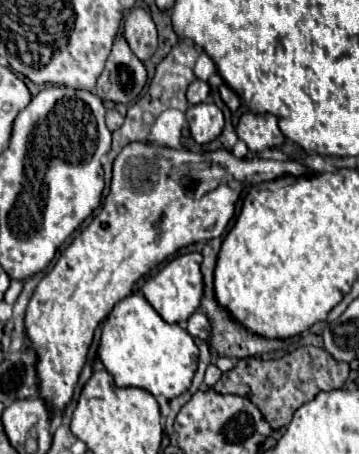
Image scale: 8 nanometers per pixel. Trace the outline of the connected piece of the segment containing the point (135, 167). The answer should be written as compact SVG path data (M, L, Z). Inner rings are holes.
M132 142L122 148L122 152L114 160L110 194L106 196L100 214L90 222L86 230L82 230L80 238L60 254L54 268L36 286L30 304L26 308L26 316L24 316L26 338L28 338L28 346L38 356L34 364L40 382L38 392L50 412L50 418L62 416L66 404L72 400L80 370L86 362L86 352L92 342L94 330L112 312L114 304L126 298L142 276L146 276L158 264L170 258L176 250L190 246L194 242L220 238L230 218L234 216L234 204L242 188L266 180L276 180L284 174L304 176L310 174L310 170L294 160L286 160L286 162L262 160L262 158L238 160L228 150L194 154L186 150L150 146L144 142ZM118 204L126 208L124 214L116 210Z

